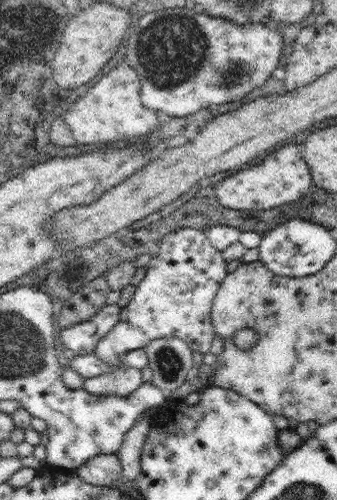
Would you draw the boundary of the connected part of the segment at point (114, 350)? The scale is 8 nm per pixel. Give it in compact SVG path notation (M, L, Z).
M184 227L166 234L147 265L146 276L132 299L121 308L119 322L98 342L98 358L119 368L128 352L145 348L158 338L180 338L201 354L211 351L215 331L211 311L220 284L228 275L222 252L212 245L206 231Z

